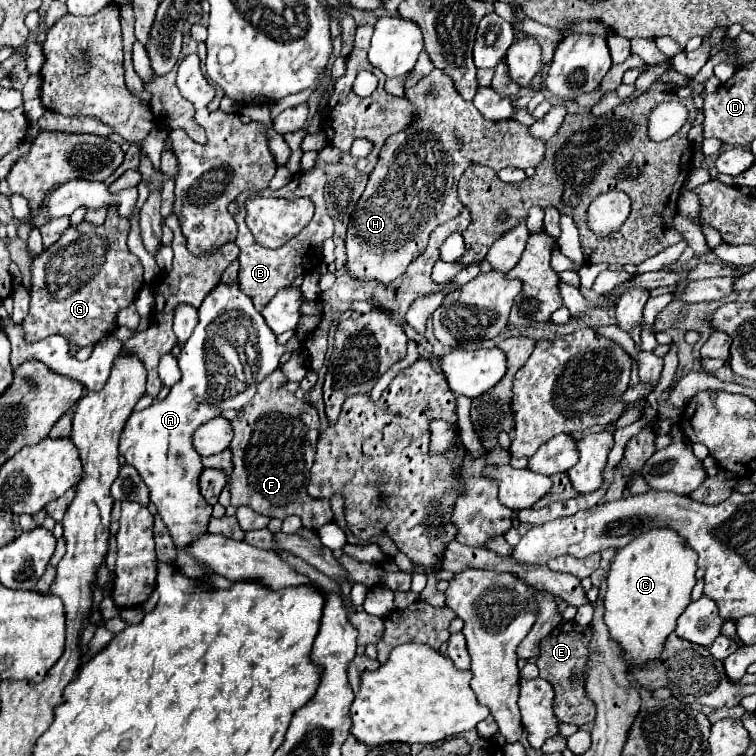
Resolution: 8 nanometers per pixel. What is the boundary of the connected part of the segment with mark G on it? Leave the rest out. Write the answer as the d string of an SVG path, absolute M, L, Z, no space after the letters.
M107 214L102 226L90 226L88 222L82 222L78 226L68 228L62 238L46 248L34 262L32 262L32 288L30 288L30 312L26 320L22 322L22 328L28 336L28 340L38 342L42 338L48 338L52 334L60 334L70 344L70 354L74 356L82 346L94 346L102 338L110 336L118 324L116 314L130 306L140 292L144 280L142 280L142 264L140 260L130 254L126 236L130 232L130 222L127 218L116 214Z

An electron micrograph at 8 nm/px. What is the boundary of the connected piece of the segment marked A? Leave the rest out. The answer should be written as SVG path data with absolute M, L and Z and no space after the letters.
M218 284L204 298L200 322L180 352L178 366L184 378L172 386L166 400L156 400L146 410L132 412L120 434L120 456L140 472L150 488L150 500L156 504L178 552L174 564L190 580L204 582L206 576L214 574L212 568L186 552L194 540L208 534L212 514L212 506L200 496L198 488L202 462L192 448L192 432L222 410L238 410L248 404L256 394L256 386L280 366L280 356L298 348L300 342L296 338L290 338L284 346L276 342L274 332L264 324L262 314L240 292L238 284Z

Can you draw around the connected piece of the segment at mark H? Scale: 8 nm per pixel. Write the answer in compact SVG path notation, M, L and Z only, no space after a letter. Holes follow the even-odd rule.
M434 70L424 80L420 80L420 84L416 84L416 88L406 90L406 98L412 100L412 104L418 108L420 116L416 122L412 122L412 128L404 130L402 134L398 132L396 136L390 136L386 140L384 148L380 150L378 164L376 164L374 172L370 174L368 186L366 186L364 194L360 196L360 200L352 212L352 218L348 222L346 268L348 268L348 274L360 282L374 280L374 282L390 284L392 280L402 276L406 272L408 264L426 250L430 232L436 226L456 218L462 212L464 206L458 200L456 186L468 166L484 164L484 166L492 168L494 172L500 172L506 166L524 170L528 166L536 166L544 156L544 142L538 138L532 138L528 134L526 126L522 126L520 122L514 122L514 120L500 120L500 122L486 120L472 102L465 101L456 92L452 79L441 70ZM404 172L406 172L406 176L412 176L414 192L400 192L400 176L404 176Z

